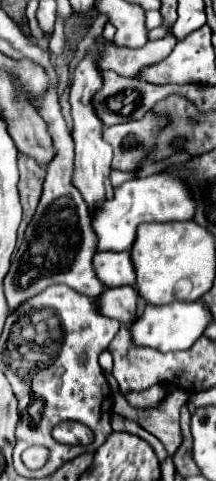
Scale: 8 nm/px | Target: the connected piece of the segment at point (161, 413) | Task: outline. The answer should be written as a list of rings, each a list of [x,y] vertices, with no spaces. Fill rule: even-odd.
[[[167,389],[167,395],[163,397],[163,403],[159,407],[149,409],[137,409],[129,405],[129,401],[123,395],[115,397],[113,411],[137,421],[145,431],[153,433],[167,449],[169,455],[173,455],[181,443],[181,431],[179,431],[179,409],[187,403],[189,395],[179,389]]]

